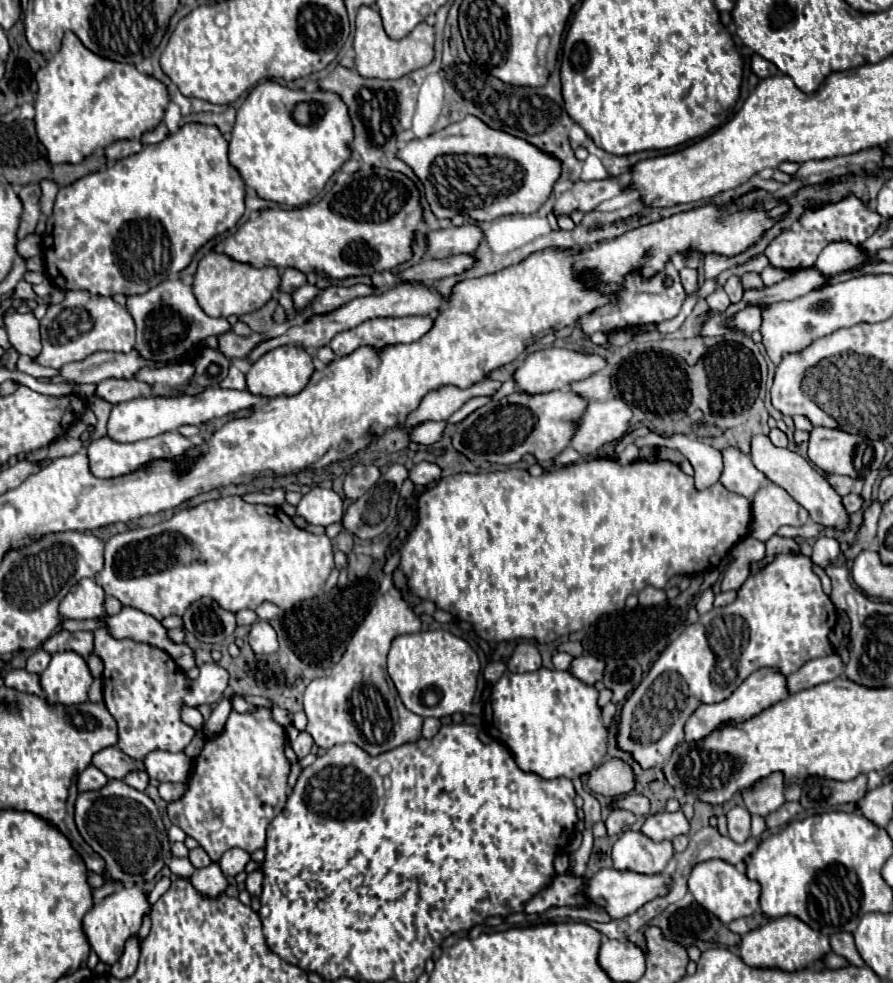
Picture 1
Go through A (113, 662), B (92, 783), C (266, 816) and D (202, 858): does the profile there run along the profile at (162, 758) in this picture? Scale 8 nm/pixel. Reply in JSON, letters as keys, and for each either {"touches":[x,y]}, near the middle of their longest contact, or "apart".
{"A":{"touches":[162,750]},"B":"apart","C":{"touches":[191,771]},"D":"apart"}

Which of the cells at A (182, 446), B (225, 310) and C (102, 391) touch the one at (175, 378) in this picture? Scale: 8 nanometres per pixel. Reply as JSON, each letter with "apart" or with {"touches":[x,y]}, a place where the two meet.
{"A":"apart","B":"apart","C":{"touches":[142,381]}}

